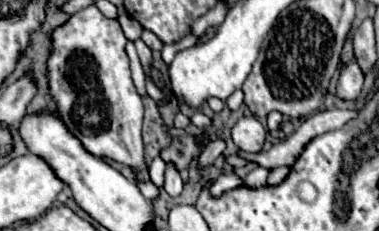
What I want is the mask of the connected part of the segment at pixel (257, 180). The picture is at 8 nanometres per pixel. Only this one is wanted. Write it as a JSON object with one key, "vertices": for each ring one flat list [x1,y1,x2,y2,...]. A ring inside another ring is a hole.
{"vertices":[[256,166,246,178,244,178,244,186,250,186,250,188,256,188,256,186,264,186,266,184,266,178,268,178,270,170,268,168,262,168,262,166]]}

